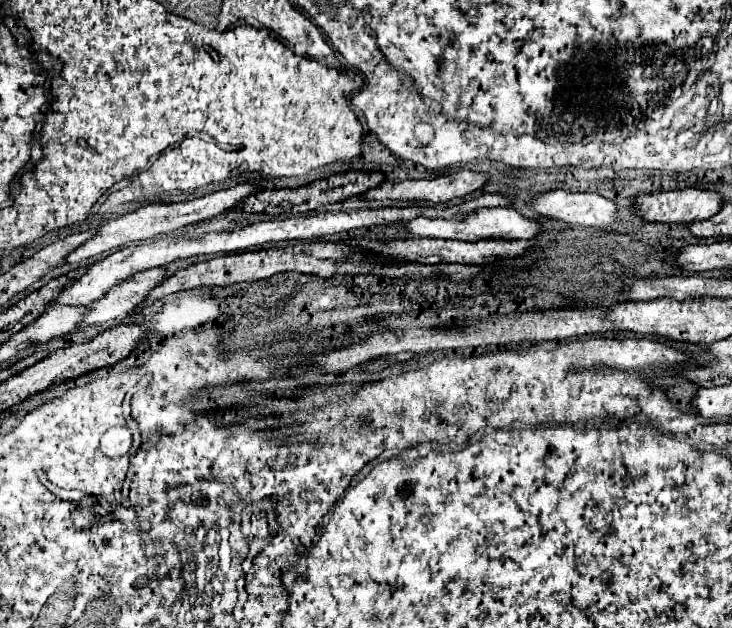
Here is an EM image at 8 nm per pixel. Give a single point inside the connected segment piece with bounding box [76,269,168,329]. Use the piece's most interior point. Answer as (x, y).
(117, 303)

